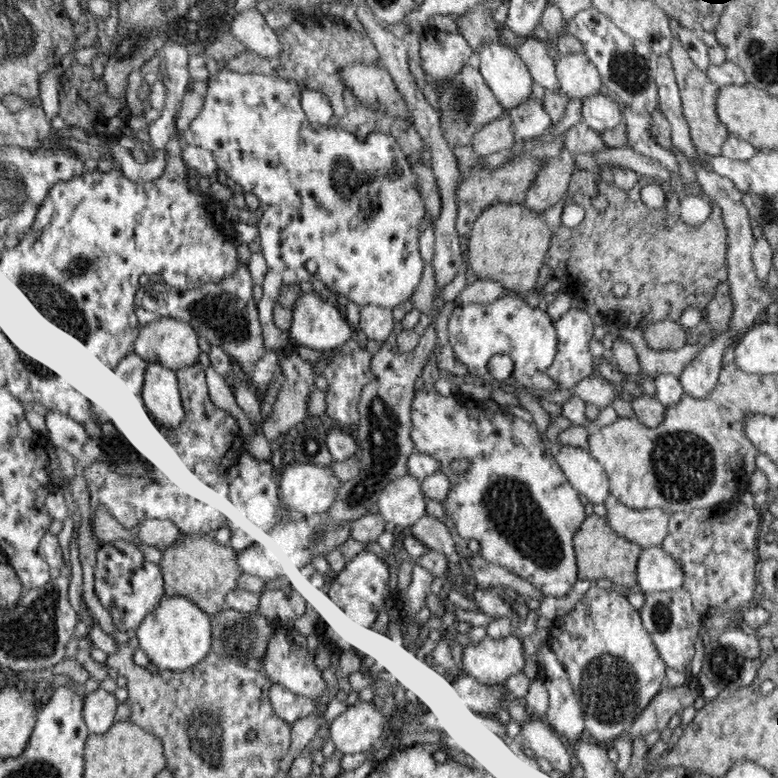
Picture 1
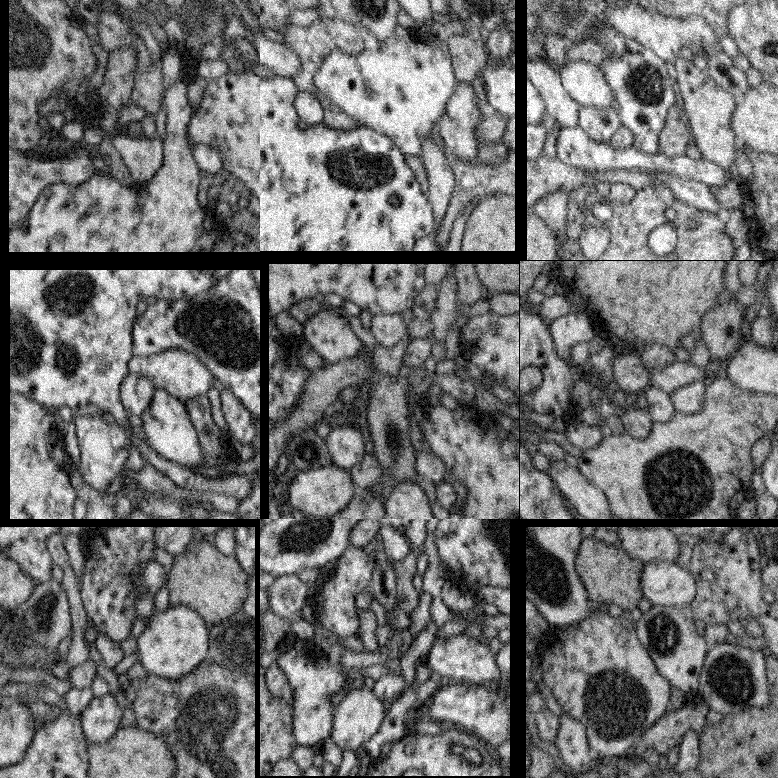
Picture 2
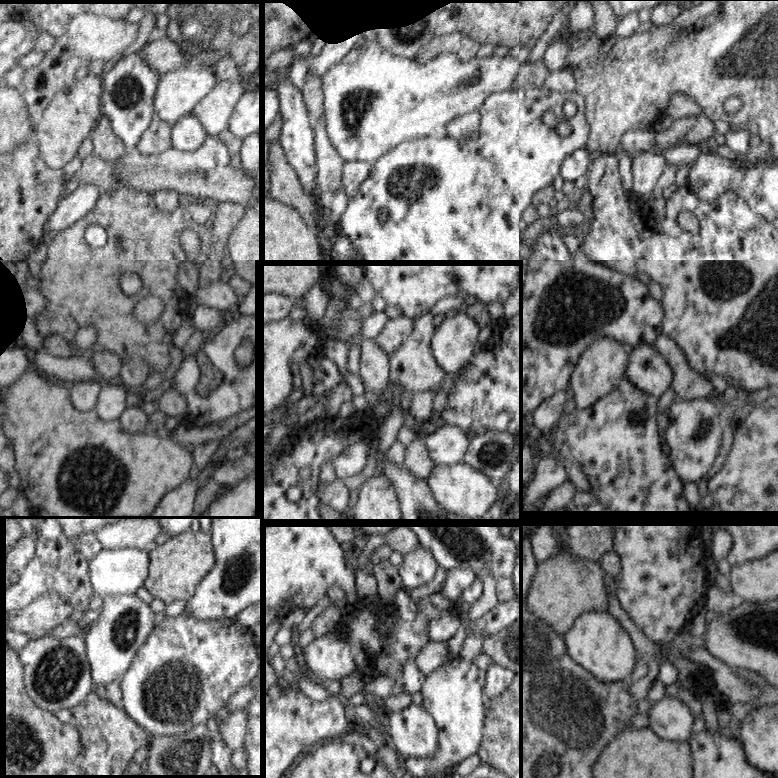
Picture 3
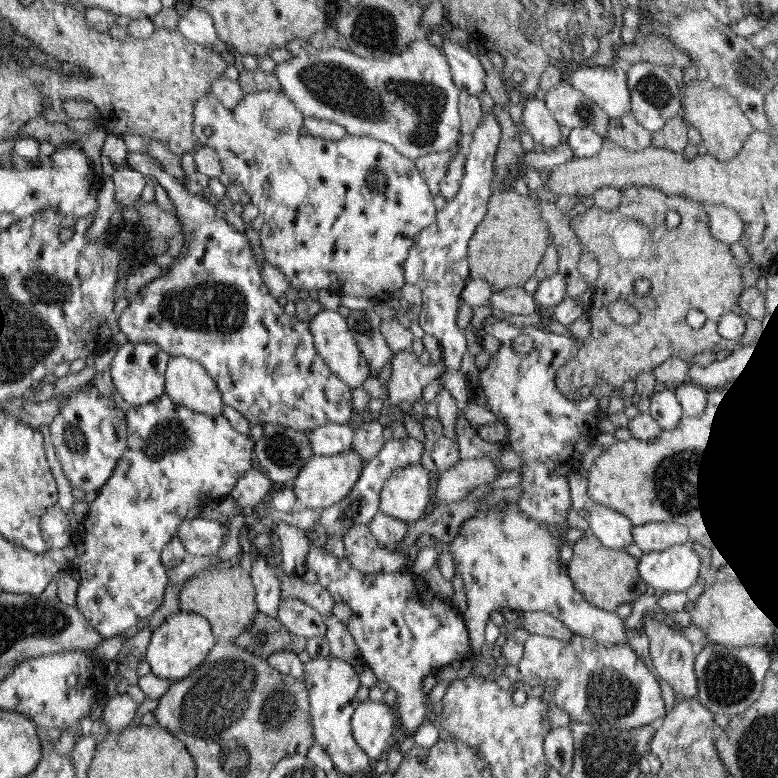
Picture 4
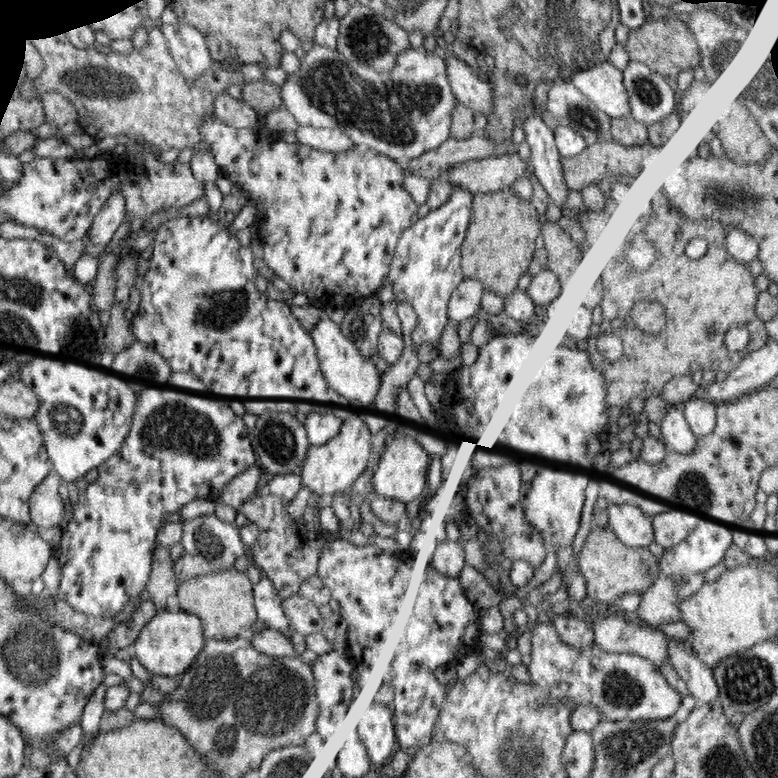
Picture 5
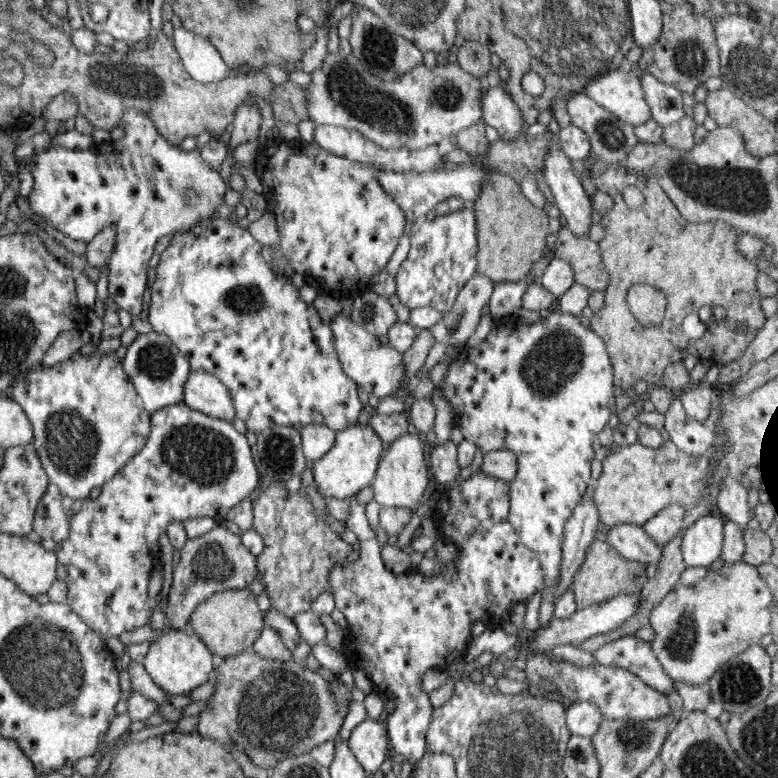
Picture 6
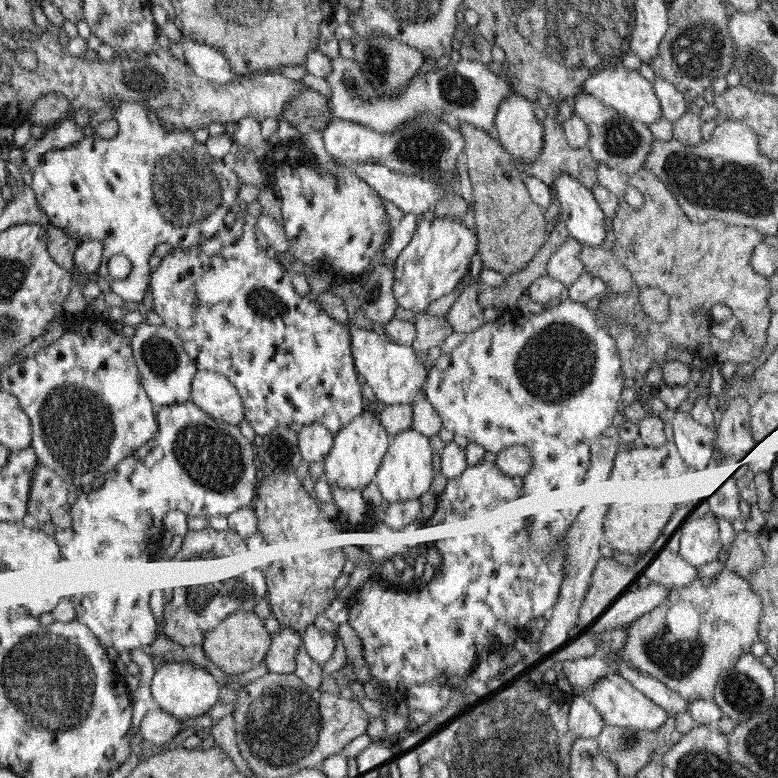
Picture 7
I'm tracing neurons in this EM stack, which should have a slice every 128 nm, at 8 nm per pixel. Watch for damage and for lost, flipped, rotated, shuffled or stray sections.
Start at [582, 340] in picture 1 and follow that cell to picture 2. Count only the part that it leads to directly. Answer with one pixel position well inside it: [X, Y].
[575, 328]

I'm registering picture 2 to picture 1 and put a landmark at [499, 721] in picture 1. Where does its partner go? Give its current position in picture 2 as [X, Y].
[481, 728]

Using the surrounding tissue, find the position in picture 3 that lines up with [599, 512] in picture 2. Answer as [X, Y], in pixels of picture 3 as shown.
[174, 507]

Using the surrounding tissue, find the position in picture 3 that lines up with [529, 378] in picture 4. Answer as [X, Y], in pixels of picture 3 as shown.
[243, 375]

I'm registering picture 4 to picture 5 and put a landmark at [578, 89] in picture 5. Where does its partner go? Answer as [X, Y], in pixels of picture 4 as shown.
[590, 93]

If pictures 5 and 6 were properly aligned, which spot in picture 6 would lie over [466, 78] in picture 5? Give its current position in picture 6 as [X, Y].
[477, 80]

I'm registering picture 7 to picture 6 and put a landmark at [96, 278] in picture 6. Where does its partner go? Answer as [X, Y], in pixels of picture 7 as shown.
[96, 270]

